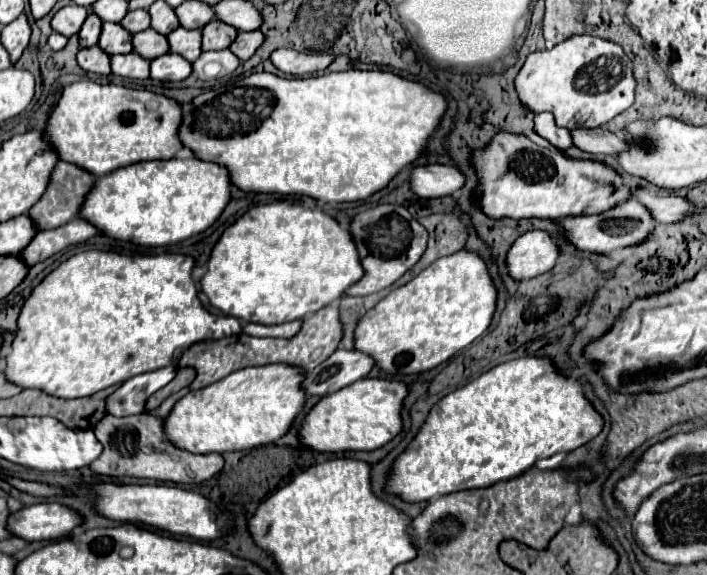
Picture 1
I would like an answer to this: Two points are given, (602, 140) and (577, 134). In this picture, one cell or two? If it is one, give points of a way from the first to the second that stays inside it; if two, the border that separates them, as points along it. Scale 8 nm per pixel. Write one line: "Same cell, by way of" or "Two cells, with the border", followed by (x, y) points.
Same cell, by way of (589, 139)

